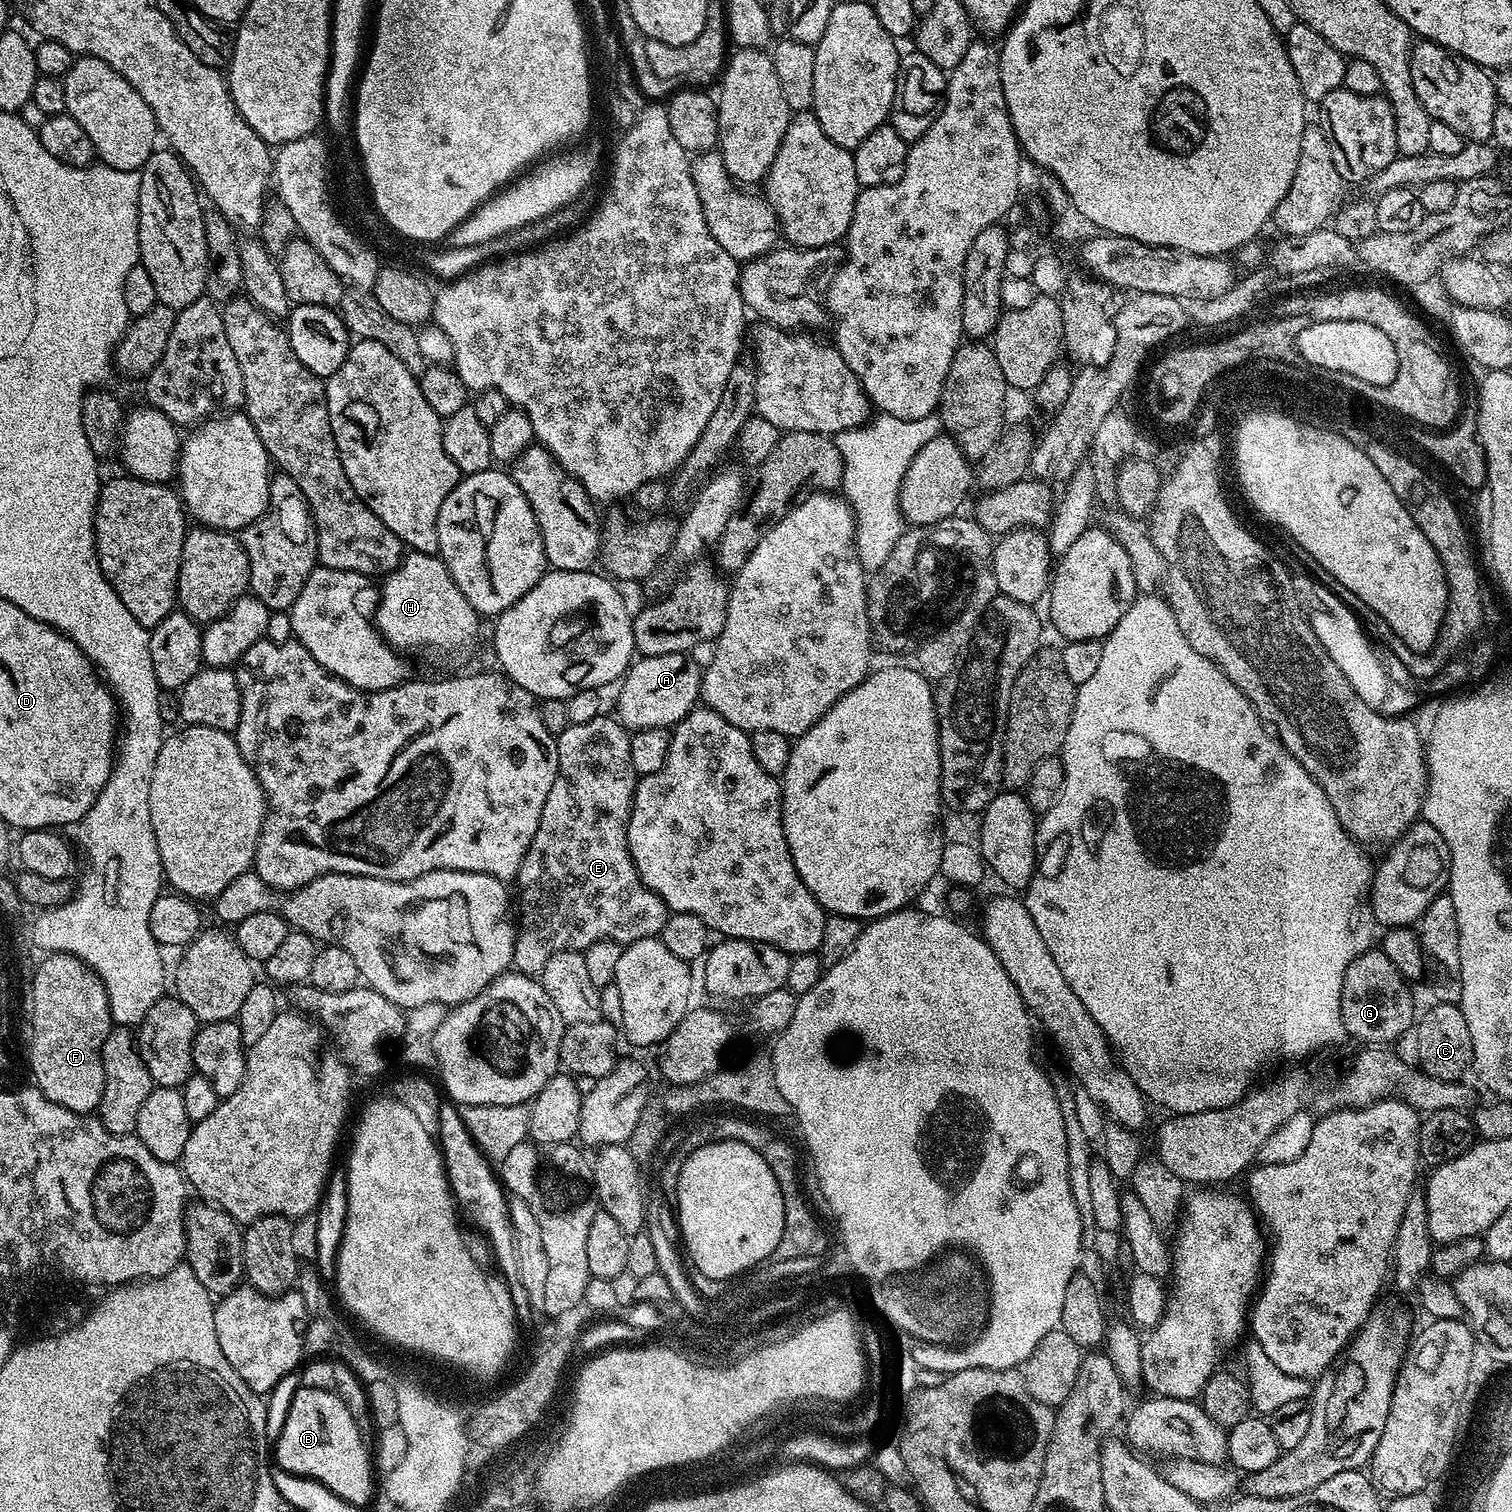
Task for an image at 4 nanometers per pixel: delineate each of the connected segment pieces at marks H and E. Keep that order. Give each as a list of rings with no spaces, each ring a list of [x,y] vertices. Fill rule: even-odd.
[[[409,551],[400,561],[400,565],[387,573],[383,580],[384,585],[381,583],[378,588],[374,623],[377,632],[390,647],[405,653],[412,652],[415,648],[429,648],[432,652],[456,652],[459,648],[468,648],[475,642],[482,617],[474,610],[474,606],[470,606],[470,602],[466,602],[466,594],[458,590],[458,582],[454,582],[450,570],[439,555]]]
[[[601,714],[598,718],[590,718],[590,722],[578,722],[569,724],[562,735],[556,737],[556,749],[558,750],[558,774],[554,778],[554,786],[550,786],[550,794],[546,794],[546,806],[542,806],[542,818],[538,822],[538,830],[522,858],[520,873],[516,875],[515,887],[520,887],[520,912],[518,908],[518,927],[516,941],[514,942],[514,958],[512,968],[522,973],[523,976],[539,977],[540,971],[559,952],[585,952],[590,946],[603,940],[612,941],[621,946],[632,944],[635,940],[659,937],[662,926],[666,926],[666,918],[669,916],[667,906],[642,882],[638,870],[632,861],[632,855],[628,849],[628,823],[632,813],[632,803],[636,793],[636,781],[638,779],[634,770],[634,762],[630,762],[630,742],[632,737],[629,729],[620,723],[619,719],[611,715]]]

